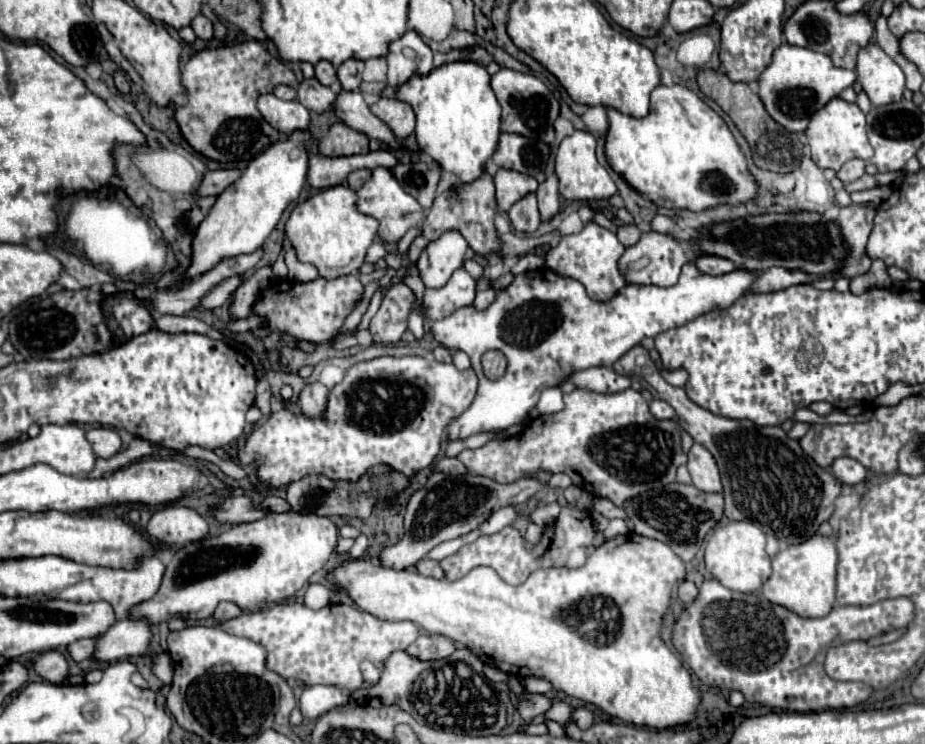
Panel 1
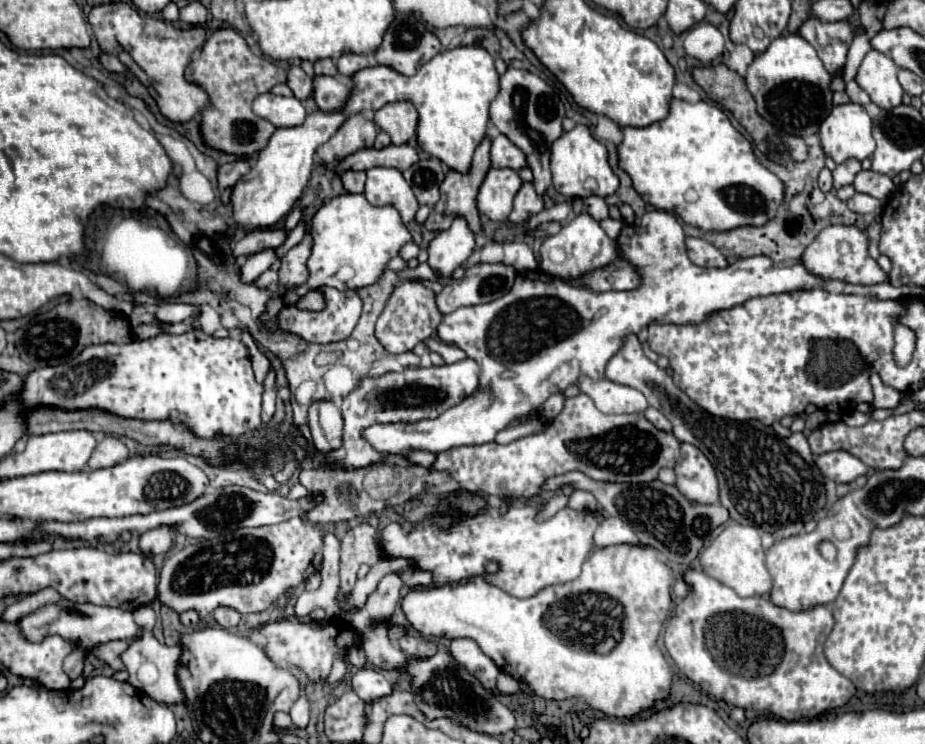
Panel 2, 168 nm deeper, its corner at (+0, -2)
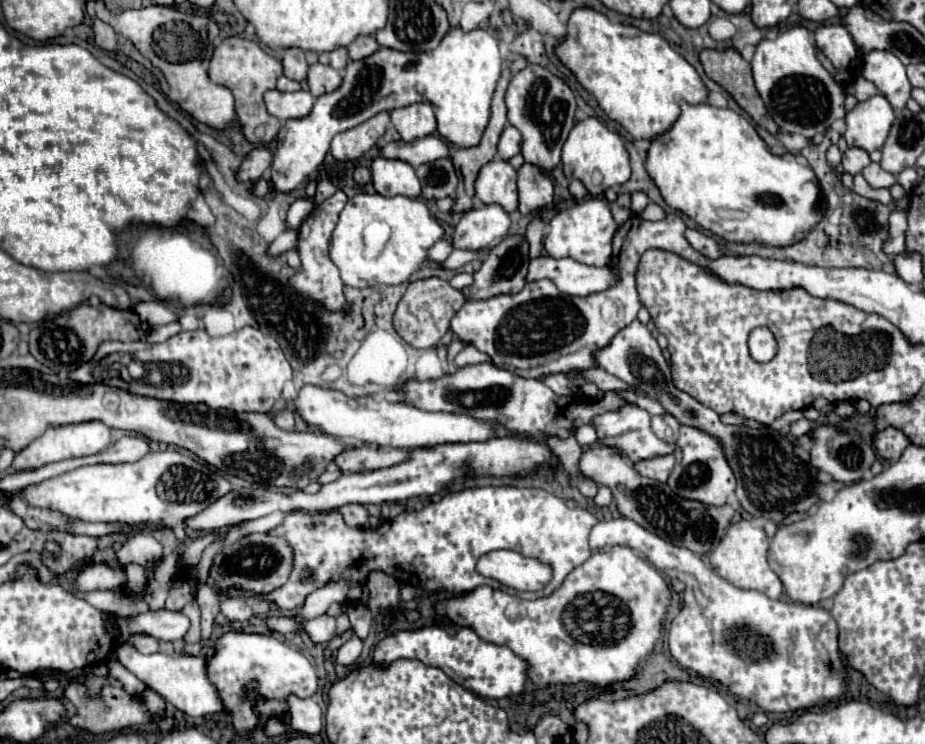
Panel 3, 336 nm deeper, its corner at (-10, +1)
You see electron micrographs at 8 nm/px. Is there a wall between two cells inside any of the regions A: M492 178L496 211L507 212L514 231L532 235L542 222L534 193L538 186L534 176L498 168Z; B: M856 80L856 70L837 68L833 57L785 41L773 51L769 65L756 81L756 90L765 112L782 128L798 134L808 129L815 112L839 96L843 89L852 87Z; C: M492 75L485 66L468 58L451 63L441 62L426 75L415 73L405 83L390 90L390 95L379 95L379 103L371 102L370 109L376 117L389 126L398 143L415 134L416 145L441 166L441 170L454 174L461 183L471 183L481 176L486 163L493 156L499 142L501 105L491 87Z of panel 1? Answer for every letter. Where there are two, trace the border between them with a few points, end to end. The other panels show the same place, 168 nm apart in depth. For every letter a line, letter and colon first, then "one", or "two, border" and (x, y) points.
A: two, border (533, 192), (529, 192), (519, 198), (507, 211)
B: one
C: two, border (390, 94), (394, 98), (404, 100), (414, 112), (414, 132)

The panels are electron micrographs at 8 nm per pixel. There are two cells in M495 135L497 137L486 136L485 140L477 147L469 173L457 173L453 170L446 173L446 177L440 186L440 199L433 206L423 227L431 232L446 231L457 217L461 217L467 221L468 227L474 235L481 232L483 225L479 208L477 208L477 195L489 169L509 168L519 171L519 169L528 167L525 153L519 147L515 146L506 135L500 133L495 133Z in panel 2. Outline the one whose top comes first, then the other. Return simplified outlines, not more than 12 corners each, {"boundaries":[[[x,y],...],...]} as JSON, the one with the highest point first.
{"boundaries":[[[506,135],[491,137],[491,168],[528,167],[525,153]],[[491,137],[469,173],[446,173],[423,227],[446,231],[457,217],[481,232],[477,195],[491,169]]]}

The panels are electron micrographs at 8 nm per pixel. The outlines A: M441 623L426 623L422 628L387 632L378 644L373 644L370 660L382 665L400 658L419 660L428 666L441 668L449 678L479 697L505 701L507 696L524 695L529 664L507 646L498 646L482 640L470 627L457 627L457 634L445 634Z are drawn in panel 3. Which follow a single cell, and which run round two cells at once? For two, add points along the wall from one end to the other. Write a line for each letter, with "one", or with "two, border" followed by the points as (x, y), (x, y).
A: one

